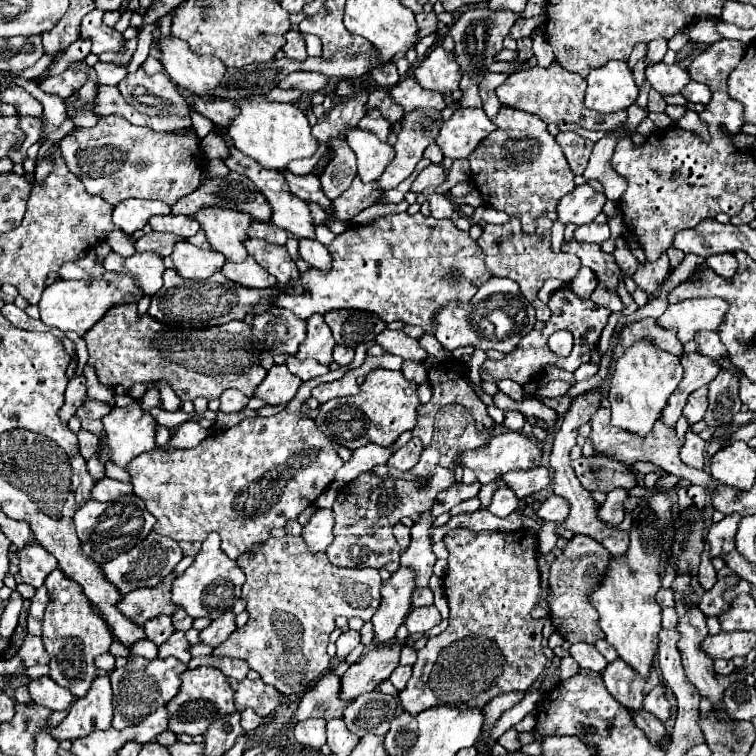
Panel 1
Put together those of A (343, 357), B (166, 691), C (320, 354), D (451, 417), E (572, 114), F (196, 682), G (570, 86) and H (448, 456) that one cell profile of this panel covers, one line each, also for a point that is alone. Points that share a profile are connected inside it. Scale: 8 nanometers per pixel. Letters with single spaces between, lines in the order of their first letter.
A
B
C
D H
E G
F

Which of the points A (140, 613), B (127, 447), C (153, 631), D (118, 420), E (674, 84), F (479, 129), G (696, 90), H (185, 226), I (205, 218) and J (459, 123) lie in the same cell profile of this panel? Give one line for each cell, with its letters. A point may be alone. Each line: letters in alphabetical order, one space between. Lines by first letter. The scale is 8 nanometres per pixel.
A
B D
C
E
F J
G
H
I

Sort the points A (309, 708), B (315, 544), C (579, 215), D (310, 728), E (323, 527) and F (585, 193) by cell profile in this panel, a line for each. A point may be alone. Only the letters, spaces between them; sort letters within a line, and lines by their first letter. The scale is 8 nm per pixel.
A
B E
C F
D

